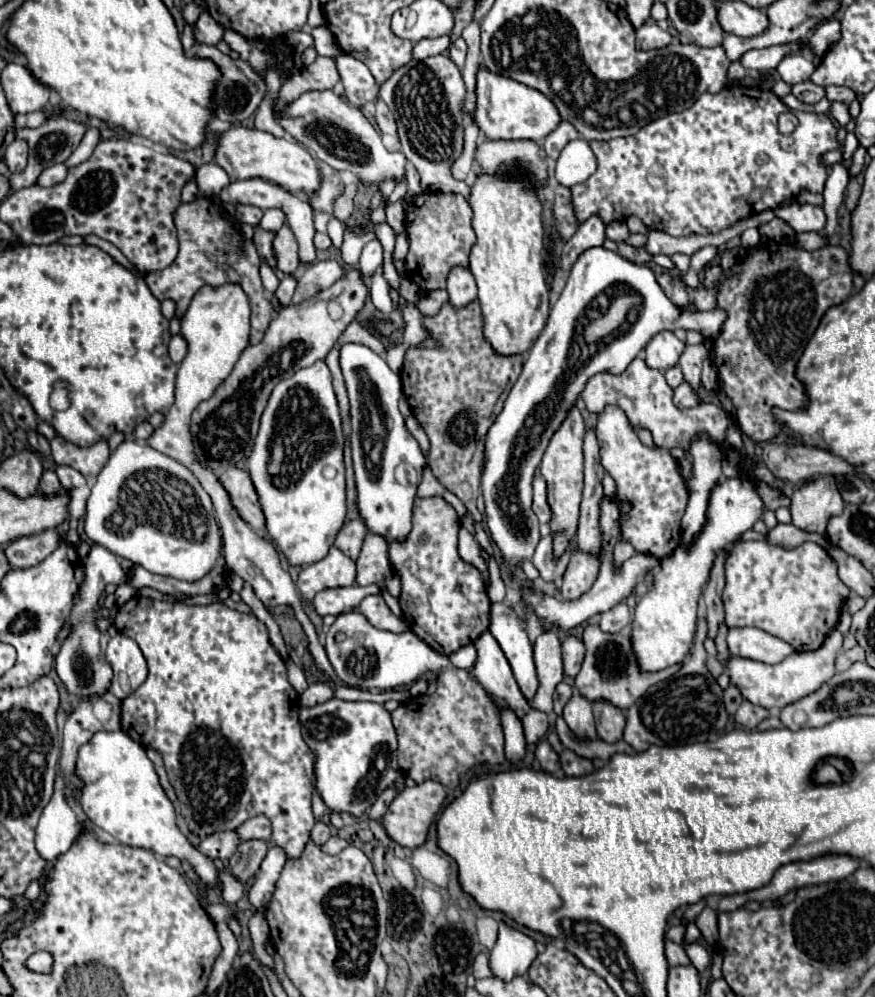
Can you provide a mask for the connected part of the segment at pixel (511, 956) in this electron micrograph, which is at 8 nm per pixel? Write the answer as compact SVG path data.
M499 922L499 940L489 954L493 976L507 980L515 978L515 974L527 974L535 956L537 946L531 936Z

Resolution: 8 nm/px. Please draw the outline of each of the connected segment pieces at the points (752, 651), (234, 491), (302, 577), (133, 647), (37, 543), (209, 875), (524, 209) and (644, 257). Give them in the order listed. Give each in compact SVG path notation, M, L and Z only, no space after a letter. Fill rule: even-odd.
M731 628L727 634L727 644L733 656L765 664L779 664L795 652L791 644L759 628Z
M229 468L219 476L223 486L227 486L227 492L231 494L231 502L235 502L235 508L239 510L241 518L263 538L267 538L265 530L265 516L259 504L259 496L255 492L255 486L245 470Z
M331 546L329 554L313 564L301 568L297 578L297 588L303 600L313 600L313 596L325 588L353 586L355 584L355 562L347 558L341 550Z
M115 634L113 638L109 638L105 660L113 668L114 673L111 692L120 700L137 690L141 682L145 682L147 678L147 662L141 648L137 646L135 640L123 634ZM118 675L127 675L130 686L121 685Z
M45 530L41 534L23 536L13 540L3 552L11 568L31 568L47 558L55 546L59 546L59 534L55 530Z
M123 730L97 732L87 744L79 748L77 774L83 778L85 788L79 796L85 816L117 842L151 850L159 856L177 856L193 864L205 886L215 886L217 870L213 860L199 854L197 848L181 834L175 822L175 806L163 792L153 762L147 758L143 746Z
M477 176L469 204L473 208L473 228L477 234L477 244L471 250L471 264L469 270L477 282L477 298L483 314L483 334L485 340L499 356L517 356L525 354L541 330L547 324L549 316L549 288L545 284L543 274L543 224L541 224L541 210L543 202L531 186L527 186L527 178L483 178Z
M619 242L617 244L617 250L619 250L619 254L623 254L623 258L627 258L631 262L647 264L651 260L651 254L645 248L635 248L635 246L627 244L627 242Z

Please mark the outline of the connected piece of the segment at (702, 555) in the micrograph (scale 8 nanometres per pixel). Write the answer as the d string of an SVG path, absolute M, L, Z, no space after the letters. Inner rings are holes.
M725 478L711 490L705 516L707 522L691 544L681 544L673 554L661 558L661 570L655 574L653 586L637 602L631 642L641 670L657 672L681 664L691 652L697 626L697 602L709 580L713 562L727 544L735 542L763 516L763 502L755 492L753 482L747 478Z

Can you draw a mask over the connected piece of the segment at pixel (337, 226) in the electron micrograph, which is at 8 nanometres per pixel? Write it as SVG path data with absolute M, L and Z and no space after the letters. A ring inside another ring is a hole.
M331 218L327 228L329 228L329 238L331 238L333 246L341 248L341 244L343 244L343 224L337 218Z

